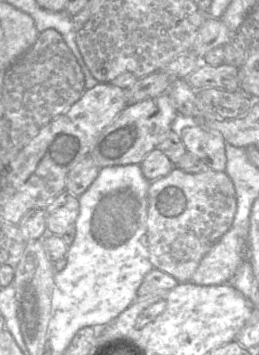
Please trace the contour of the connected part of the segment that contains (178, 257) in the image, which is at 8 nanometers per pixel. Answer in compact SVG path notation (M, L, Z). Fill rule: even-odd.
M174 166L169 174L150 182L148 189L147 247L154 268L168 273L179 283L191 281L202 258L232 226L236 206L235 188L225 171L205 169L200 173L192 174Z

